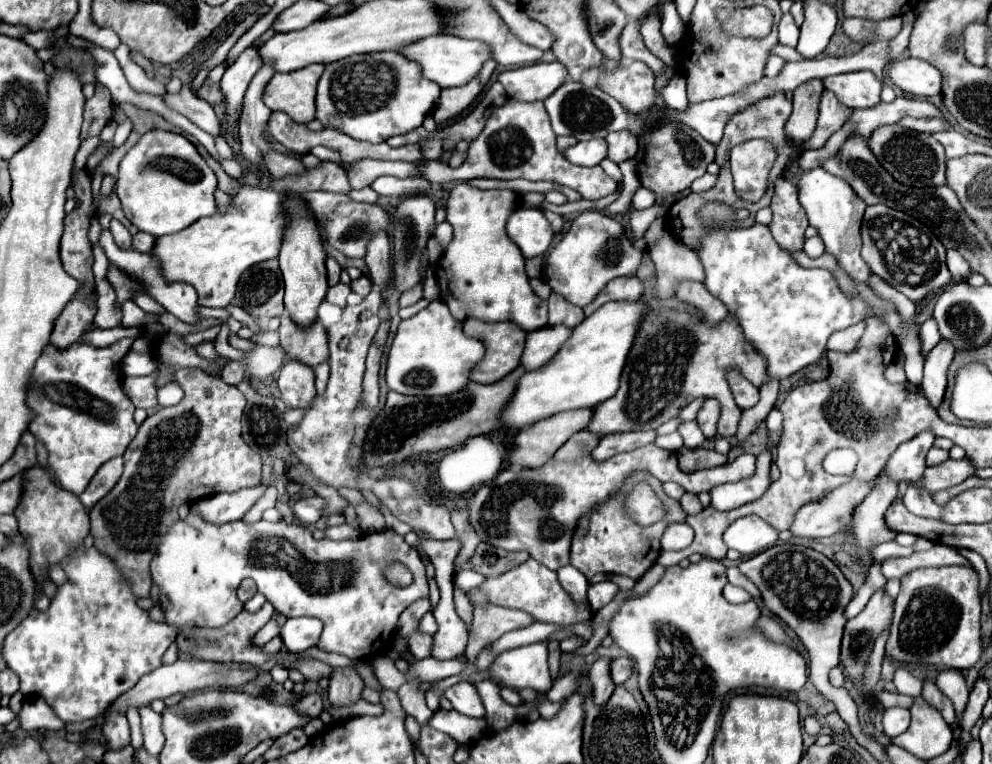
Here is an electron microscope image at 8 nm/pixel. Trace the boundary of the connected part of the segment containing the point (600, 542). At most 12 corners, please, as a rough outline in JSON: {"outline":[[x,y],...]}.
{"outline":[[646,476],[668,514],[652,526],[626,518],[620,494],[580,518],[570,564],[588,580],[640,580],[660,554],[678,500]]}

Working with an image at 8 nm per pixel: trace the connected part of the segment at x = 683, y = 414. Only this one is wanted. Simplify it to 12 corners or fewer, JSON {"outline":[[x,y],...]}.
{"outline":[[706,398],[692,400],[680,410],[682,422],[694,420]]}

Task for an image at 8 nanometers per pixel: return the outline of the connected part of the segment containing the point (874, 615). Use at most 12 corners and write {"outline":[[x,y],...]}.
{"outline":[[878,590],[844,626],[840,658],[860,688],[874,640],[890,628],[894,600]]}

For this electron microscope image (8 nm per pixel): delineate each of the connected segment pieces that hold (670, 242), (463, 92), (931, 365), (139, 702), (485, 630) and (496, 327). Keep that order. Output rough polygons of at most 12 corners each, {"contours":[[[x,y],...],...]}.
{"contours":[[[672,234],[650,244],[656,298],[674,296],[680,280],[704,280],[698,254]],[[488,60],[468,86],[444,88],[434,106],[438,124],[458,116],[486,86],[496,62]],[[948,340],[926,356],[922,390],[934,408],[946,392],[956,348]],[[176,660],[140,678],[110,708],[202,688],[238,688],[260,676],[238,662]],[[470,602],[472,660],[504,632],[532,624],[522,610]],[[466,320],[486,354],[470,380],[492,384],[520,364],[526,332],[512,322]]]}

